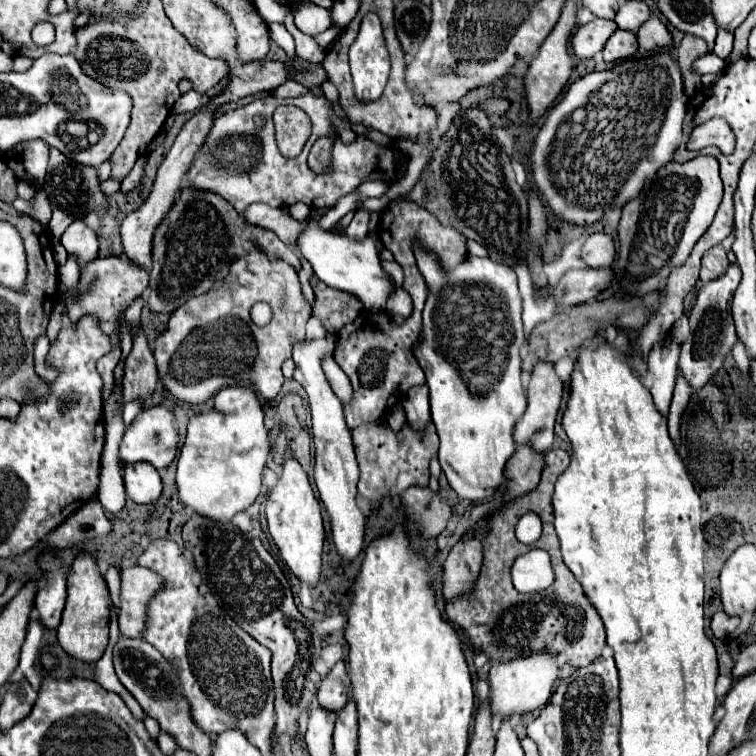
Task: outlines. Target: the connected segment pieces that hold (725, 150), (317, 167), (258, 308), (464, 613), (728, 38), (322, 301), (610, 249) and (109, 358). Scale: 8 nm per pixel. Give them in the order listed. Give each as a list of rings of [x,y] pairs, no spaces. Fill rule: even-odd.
[[[711,118],[699,126],[693,128],[687,150],[701,150],[707,146],[717,146],[721,154],[731,154],[735,148],[735,138],[731,134],[731,128],[723,118]]]
[[[323,136],[313,144],[307,164],[315,174],[327,174],[331,170],[331,146],[333,146],[331,136]]]
[[[258,302],[251,309],[251,320],[257,326],[265,326],[271,320],[271,308],[267,303]]]
[[[549,450],[543,454],[543,472],[539,486],[531,494],[517,498],[491,516],[491,530],[483,544],[483,566],[473,590],[445,602],[447,618],[453,624],[459,624],[471,636],[473,646],[487,652],[493,660],[511,660],[525,650],[551,650],[563,662],[571,664],[573,668],[581,668],[597,660],[605,646],[605,628],[601,616],[585,596],[581,584],[575,580],[571,570],[567,570],[561,558],[559,538],[553,528],[553,486],[567,466],[569,454],[565,450]],[[527,512],[535,512],[543,520],[543,534],[533,546],[525,546],[515,538],[517,514],[521,518]],[[531,548],[541,548],[549,552],[555,570],[555,582],[543,592],[521,594],[513,590],[509,570],[513,560]]]
[[[719,28],[713,52],[715,52],[721,60],[725,60],[725,58],[731,54],[731,50],[733,50],[733,34],[731,34],[729,30],[725,30],[725,28]]]
[[[311,276],[309,282],[311,282],[311,288],[315,292],[313,314],[323,322],[327,332],[335,334],[347,322],[353,322],[353,318],[357,318],[363,304],[355,296],[341,292],[341,290],[335,290],[335,288],[319,282],[315,276]]]
[[[591,234],[581,248],[581,260],[591,268],[611,266],[615,260],[613,238],[609,234]]]
[[[117,348],[117,350],[111,350],[111,354],[107,354],[105,358],[101,358],[97,362],[97,370],[99,370],[99,374],[101,374],[103,382],[105,382],[105,392],[103,392],[105,400],[109,398],[109,394],[113,390],[113,368],[117,366],[119,358],[121,358],[121,350]]]

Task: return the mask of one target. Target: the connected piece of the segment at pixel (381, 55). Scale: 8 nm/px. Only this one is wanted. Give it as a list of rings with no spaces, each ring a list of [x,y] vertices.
[[[369,12],[363,16],[361,26],[359,26],[359,36],[351,44],[348,52],[351,74],[353,74],[353,92],[359,102],[373,102],[383,94],[383,88],[389,78],[389,54],[383,42],[383,32],[381,32],[381,22],[379,18]]]

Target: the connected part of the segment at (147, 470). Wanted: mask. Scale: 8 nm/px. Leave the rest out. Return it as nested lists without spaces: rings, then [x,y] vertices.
[[[121,462],[127,496],[137,504],[153,504],[161,496],[159,472],[149,462]]]

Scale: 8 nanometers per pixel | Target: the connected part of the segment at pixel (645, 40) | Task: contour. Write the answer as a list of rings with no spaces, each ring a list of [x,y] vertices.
[[[651,16],[639,30],[637,30],[639,46],[645,50],[661,50],[661,48],[673,48],[673,38],[667,30],[667,26],[657,18]]]

